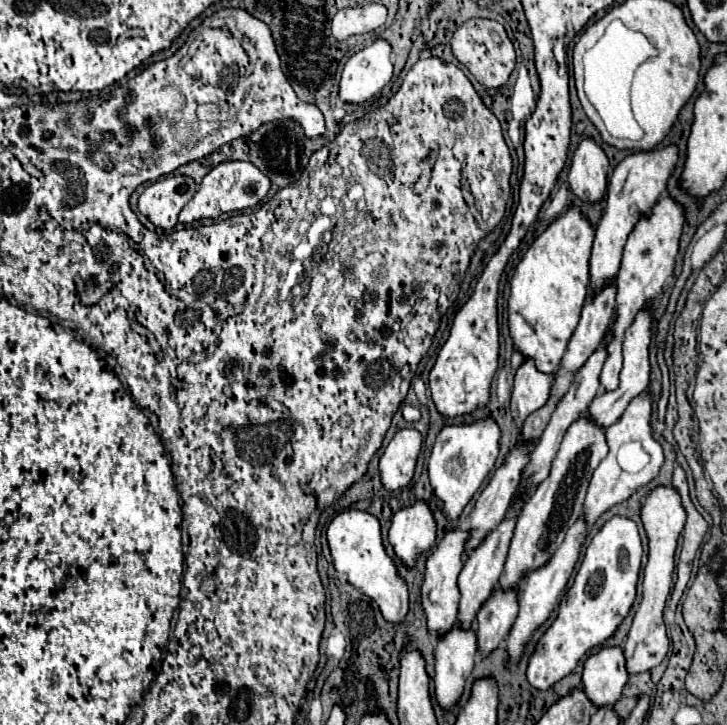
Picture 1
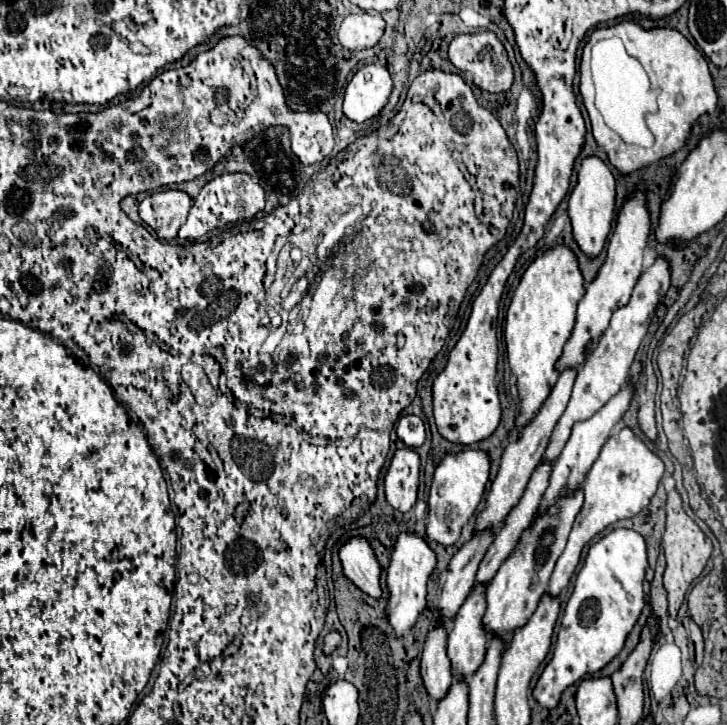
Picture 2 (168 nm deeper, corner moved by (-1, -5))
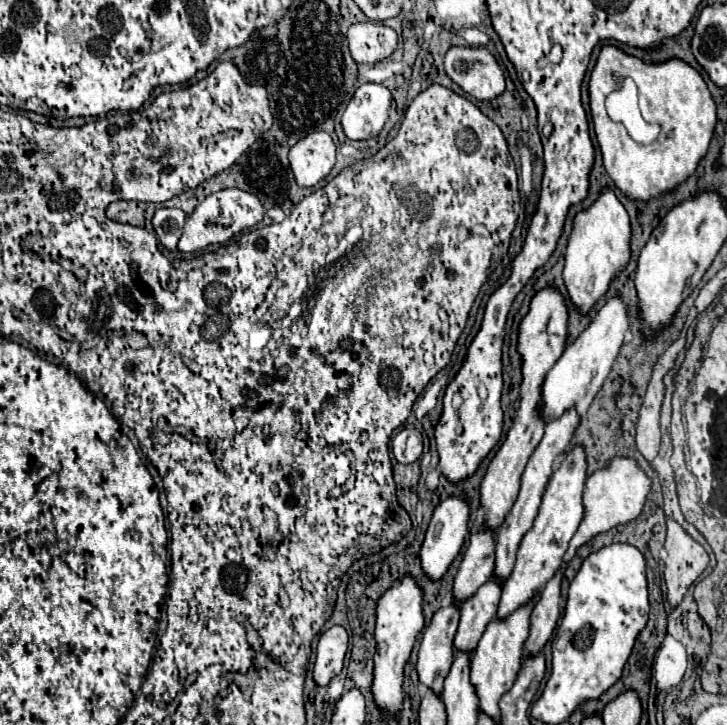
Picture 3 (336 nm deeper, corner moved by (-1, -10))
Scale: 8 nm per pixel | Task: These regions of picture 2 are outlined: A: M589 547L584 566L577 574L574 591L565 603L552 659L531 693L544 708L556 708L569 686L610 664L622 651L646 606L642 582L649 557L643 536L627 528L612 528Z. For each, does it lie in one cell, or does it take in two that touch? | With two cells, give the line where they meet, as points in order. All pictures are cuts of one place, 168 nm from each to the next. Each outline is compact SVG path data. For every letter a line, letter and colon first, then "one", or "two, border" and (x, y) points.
A: one

